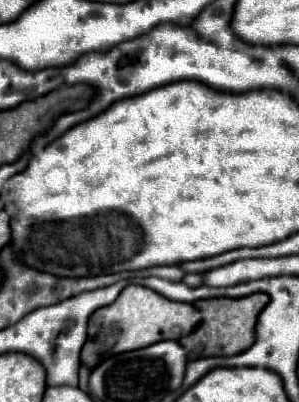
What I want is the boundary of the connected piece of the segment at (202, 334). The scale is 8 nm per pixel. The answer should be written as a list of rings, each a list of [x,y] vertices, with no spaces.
[[[252,294],[244,298],[212,298],[212,300],[194,302],[194,308],[202,312],[202,322],[192,334],[180,340],[180,344],[186,348],[188,360],[240,354],[248,344],[252,344],[256,316],[262,312],[266,304],[268,304],[266,294]]]

